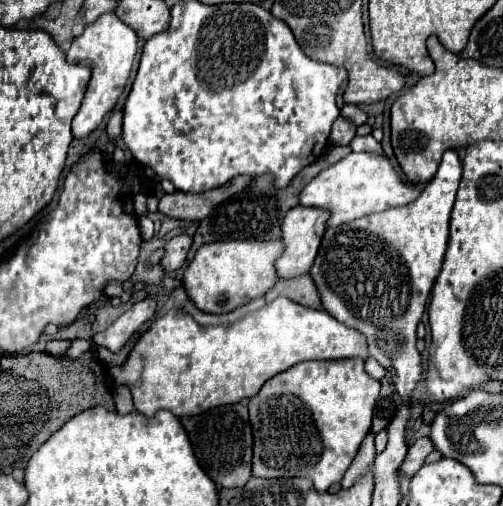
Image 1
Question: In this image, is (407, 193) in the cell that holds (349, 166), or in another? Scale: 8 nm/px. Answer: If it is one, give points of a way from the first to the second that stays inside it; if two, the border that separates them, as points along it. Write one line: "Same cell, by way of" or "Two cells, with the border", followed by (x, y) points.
Same cell, by way of (346, 173), (358, 178), (384, 193), (397, 191)

